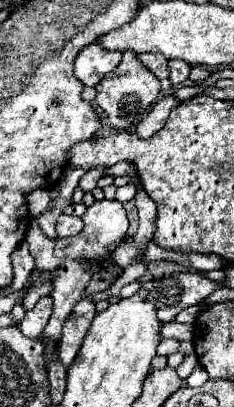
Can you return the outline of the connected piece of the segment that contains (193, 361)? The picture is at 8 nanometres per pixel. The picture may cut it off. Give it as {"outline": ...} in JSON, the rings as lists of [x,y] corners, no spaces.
{"outline":[[[192,353],[184,358],[183,362],[176,368],[176,372],[182,380],[185,380],[197,365],[197,355]]]}

